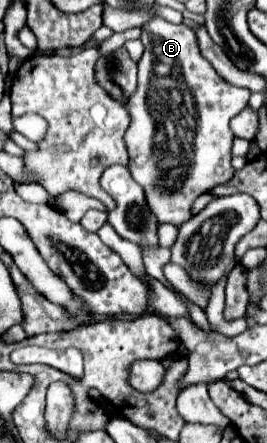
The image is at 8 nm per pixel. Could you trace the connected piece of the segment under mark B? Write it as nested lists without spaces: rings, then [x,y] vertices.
[[[153,18],[143,26],[141,42],[145,52],[137,62],[137,88],[127,100],[127,110],[131,114],[131,126],[125,134],[125,144],[131,156],[127,168],[137,184],[143,186],[147,206],[159,224],[169,222],[179,226],[191,218],[191,206],[197,196],[225,184],[235,174],[235,168],[231,166],[231,144],[235,136],[229,130],[229,120],[247,106],[251,92],[229,84],[215,72],[215,68],[211,68],[195,44],[195,32],[185,24]]]

